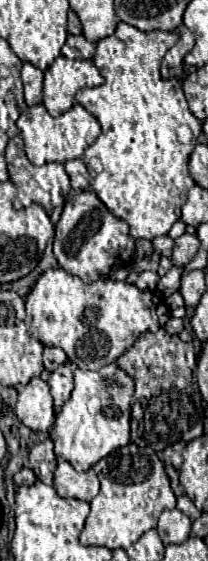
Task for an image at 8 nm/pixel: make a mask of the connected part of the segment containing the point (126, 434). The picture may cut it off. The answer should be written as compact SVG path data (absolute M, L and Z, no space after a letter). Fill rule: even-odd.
M110 363L100 371L74 371L74 391L56 415L54 433L58 437L56 455L68 461L76 471L88 471L108 453L130 441L130 409L134 405L134 381Z

